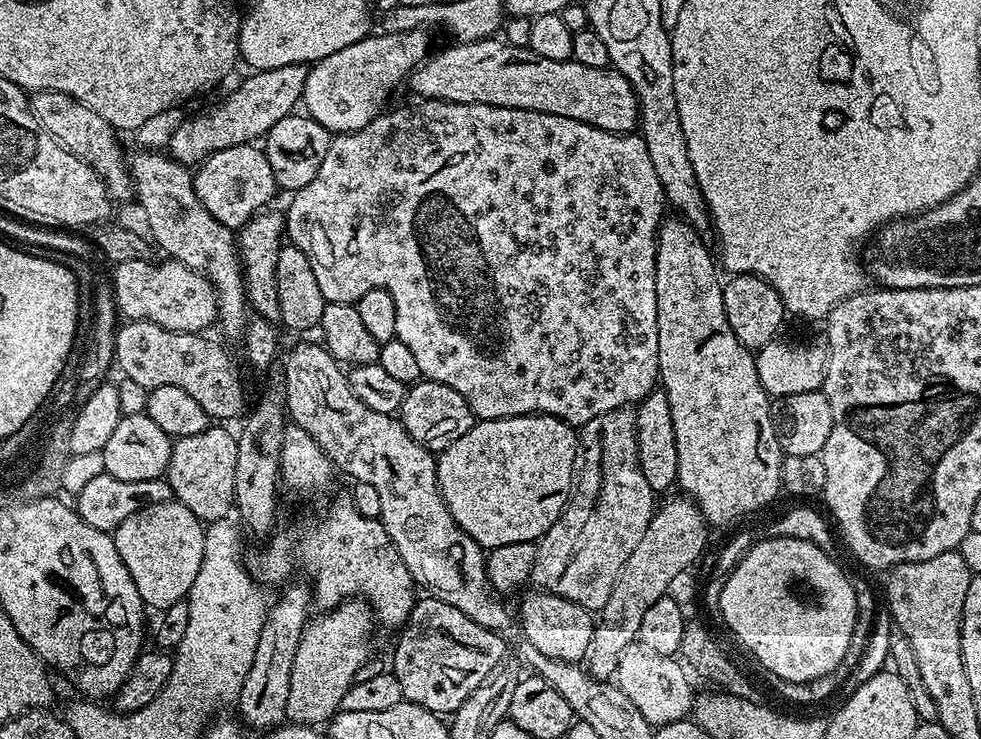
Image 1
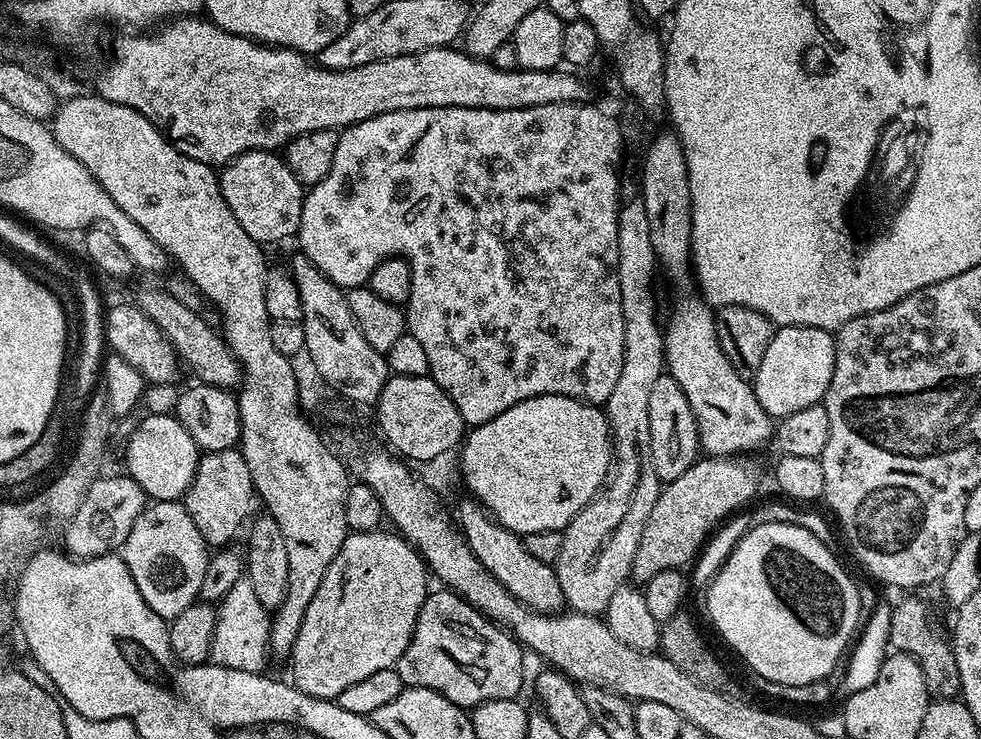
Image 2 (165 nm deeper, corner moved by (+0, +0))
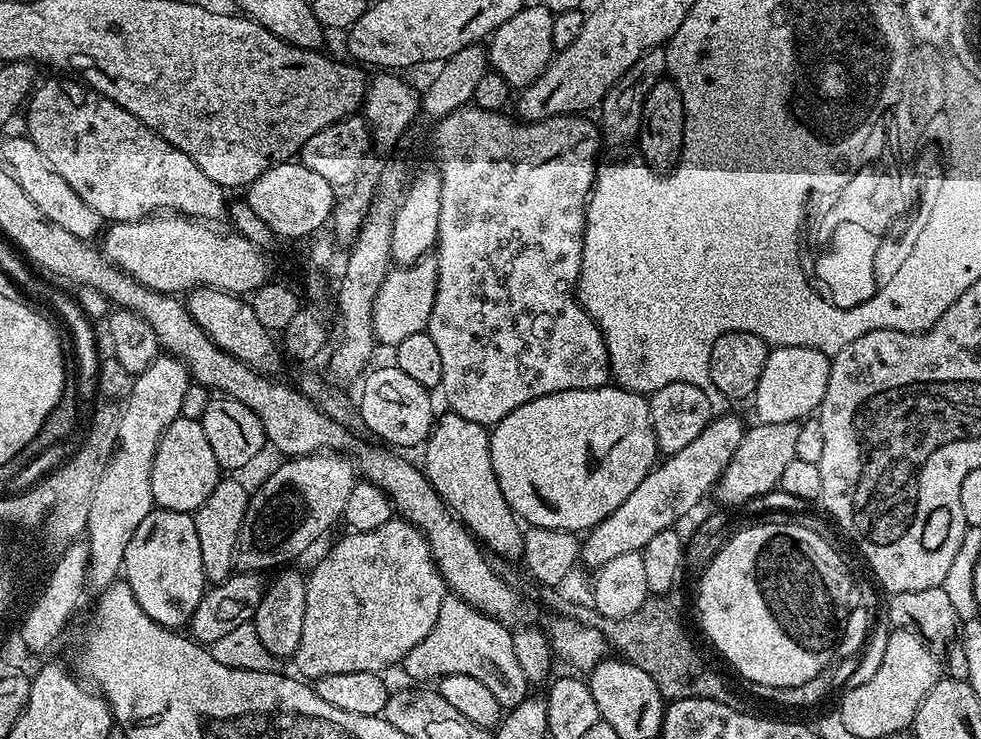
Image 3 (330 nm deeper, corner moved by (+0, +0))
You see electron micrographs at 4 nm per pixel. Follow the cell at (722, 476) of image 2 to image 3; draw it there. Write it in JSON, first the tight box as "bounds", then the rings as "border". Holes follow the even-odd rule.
{"bounds":[718,422,800,504],"border":[[[770,422],[762,424],[753,423],[745,431],[738,450],[734,450],[734,458],[726,466],[726,470],[720,476],[718,493],[724,504],[744,504],[755,496],[764,496],[771,488],[775,489],[782,478],[782,470],[790,461],[796,459],[794,449],[798,439],[800,424],[790,422]]]}

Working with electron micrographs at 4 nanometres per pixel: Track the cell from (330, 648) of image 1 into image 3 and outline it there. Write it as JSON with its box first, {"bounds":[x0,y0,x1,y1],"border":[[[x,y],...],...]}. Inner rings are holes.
{"bounds":[294,518,446,682],"border":[[[393,518],[390,522],[386,522],[386,526],[378,526],[378,530],[370,530],[369,532],[349,531],[347,535],[342,537],[317,562],[312,568],[312,573],[309,571],[306,576],[308,582],[306,586],[306,619],[302,622],[302,638],[298,641],[298,650],[294,657],[294,663],[296,663],[297,668],[295,671],[301,677],[312,682],[326,678],[328,674],[351,674],[357,670],[384,674],[387,673],[387,668],[392,668],[395,664],[397,667],[403,661],[404,656],[410,654],[410,650],[414,650],[414,646],[418,646],[418,642],[422,642],[422,638],[426,638],[426,634],[430,634],[434,622],[438,622],[438,610],[442,610],[442,602],[446,595],[444,579],[440,577],[440,572],[432,560],[432,552],[428,548],[426,538],[407,520]]]}

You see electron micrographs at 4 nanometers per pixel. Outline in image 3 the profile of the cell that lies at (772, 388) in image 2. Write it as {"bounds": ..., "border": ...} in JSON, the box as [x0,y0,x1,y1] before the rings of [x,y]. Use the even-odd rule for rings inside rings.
{"bounds":[752,347,831,422],"border":[[[773,347],[763,367],[762,375],[752,397],[755,419],[770,422],[798,422],[813,415],[825,397],[831,359],[812,347]]]}

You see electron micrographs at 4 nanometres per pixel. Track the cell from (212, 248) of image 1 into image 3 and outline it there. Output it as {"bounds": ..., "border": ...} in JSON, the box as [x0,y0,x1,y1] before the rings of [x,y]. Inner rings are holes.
{"bounds":[26,78,225,222],"border":[[[72,78],[64,79],[68,80],[48,80],[44,85],[41,83],[33,91],[26,104],[26,113],[28,112],[28,129],[26,129],[26,135],[29,140],[34,142],[34,146],[38,146],[38,150],[42,150],[42,154],[46,154],[46,162],[50,162],[50,166],[54,166],[54,170],[58,170],[58,174],[62,174],[62,178],[66,178],[66,182],[70,182],[70,187],[74,189],[74,194],[78,194],[78,198],[82,198],[82,202],[86,202],[86,206],[90,206],[93,210],[98,210],[98,214],[108,222],[115,222],[117,220],[143,220],[149,214],[164,213],[191,216],[205,222],[216,222],[219,216],[223,217],[225,215],[225,189],[220,188],[218,182],[210,182],[210,178],[206,178],[206,174],[202,174],[202,170],[198,170],[195,162],[190,158],[186,158],[186,154],[182,154],[182,150],[170,146],[170,142],[162,139],[157,132],[150,130],[142,122],[138,122],[138,118],[134,118],[134,114],[122,110],[122,106],[118,106],[112,100],[107,100],[99,92],[88,87],[87,84],[77,82]]]}

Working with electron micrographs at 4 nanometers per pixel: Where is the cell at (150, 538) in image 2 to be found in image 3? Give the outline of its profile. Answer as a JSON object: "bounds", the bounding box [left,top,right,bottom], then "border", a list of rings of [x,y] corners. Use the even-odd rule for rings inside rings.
{"bounds":[122,507,206,630],"border":[[[153,507],[126,545],[122,565],[123,579],[130,586],[138,606],[150,614],[154,622],[180,630],[191,621],[198,602],[206,591],[202,570],[202,550],[198,547],[198,530],[194,530],[195,515],[190,512]]]}

